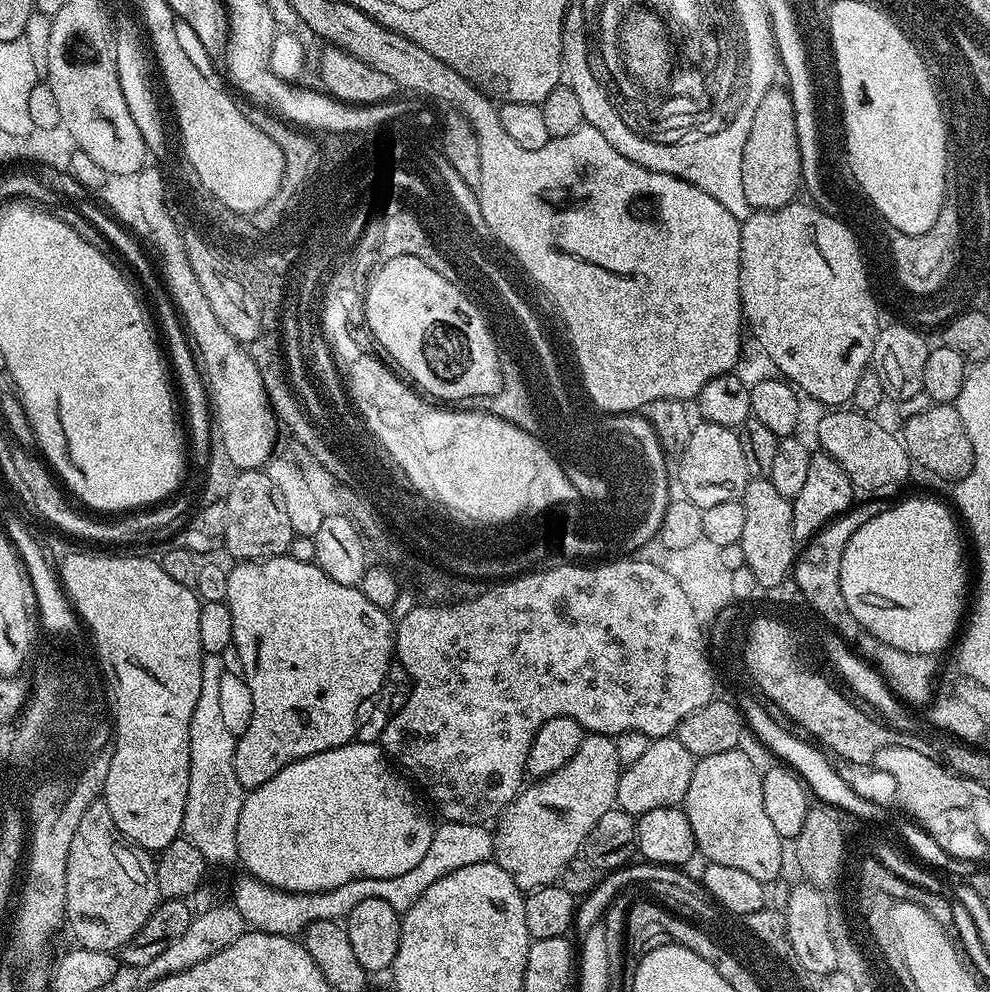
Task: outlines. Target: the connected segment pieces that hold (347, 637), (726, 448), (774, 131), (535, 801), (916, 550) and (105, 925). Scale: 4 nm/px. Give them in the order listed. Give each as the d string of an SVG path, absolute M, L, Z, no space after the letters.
M285 554L269 560L245 560L232 567L236 568L230 570L228 568L226 572L226 603L230 610L230 618L234 618L232 642L234 653L236 652L237 658L240 659L238 668L242 673L242 684L243 687L248 687L248 696L252 699L252 717L249 718L244 733L239 733L234 750L234 774L244 789L251 790L270 782L270 778L274 778L274 774L278 774L286 766L302 758L322 754L326 750L341 748L355 737L358 721L361 719L360 707L364 703L367 705L379 693L388 678L388 667L394 663L394 624L389 613L383 608L374 606L359 587L334 582L334 578L327 576L314 562L311 564L298 562L294 557Z
M707 422L697 423L693 427L689 441L686 442L684 451L679 453L678 460L680 460L680 484L684 487L683 495L700 509L714 506L717 502L734 502L743 497L750 477L746 470L746 457L742 454L742 442L737 429Z
M773 86L763 95L751 124L750 135L746 137L746 146L742 149L742 190L746 193L749 209L769 212L793 203L797 199L796 191L802 188L802 154L798 146L798 126L794 114L792 93L784 86Z
M597 732L585 735L582 746L578 746L578 754L574 754L566 766L554 770L554 774L539 777L532 785L529 783L504 809L498 820L500 825L494 828L495 863L500 864L522 890L545 888L547 884L559 881L567 863L581 855L592 824L615 805L621 771L618 746L613 737Z
M916 496L893 508L885 507L877 516L870 518L870 522L866 522L866 526L850 538L850 542L846 542L846 554L842 554L840 571L842 598L846 598L850 614L858 618L863 631L898 650L919 656L940 654L951 642L952 635L954 640L966 612L964 587L968 580L964 577L964 548L960 545L960 532L956 529L957 517L953 516L948 513L946 505Z
M104 799L95 800L82 814L82 822L78 822L78 830L74 830L74 839L70 842L70 850L66 858L66 924L76 935L75 943L81 948L119 953L127 946L130 938L134 938L148 924L153 910L161 903L162 897L156 881L156 862L153 853L147 848L140 848L127 840L114 826L114 818L110 818L110 806Z

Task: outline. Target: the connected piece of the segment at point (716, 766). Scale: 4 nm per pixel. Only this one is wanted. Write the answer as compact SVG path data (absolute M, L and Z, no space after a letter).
M739 751L701 756L696 760L682 807L694 830L699 855L701 857L704 855L705 861L722 866L734 866L734 870L743 870L753 878L771 882L779 878L780 871L784 868L785 841L778 834L778 830L774 830L770 817L766 815L766 806L762 806L760 777L761 774L758 770L754 770L753 763Z

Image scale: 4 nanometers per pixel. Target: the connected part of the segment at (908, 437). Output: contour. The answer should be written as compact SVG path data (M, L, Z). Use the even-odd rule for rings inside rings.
M932 404L924 413L905 419L902 443L909 459L930 473L955 482L968 476L974 463L973 443L969 432L962 425L961 415L951 404Z

